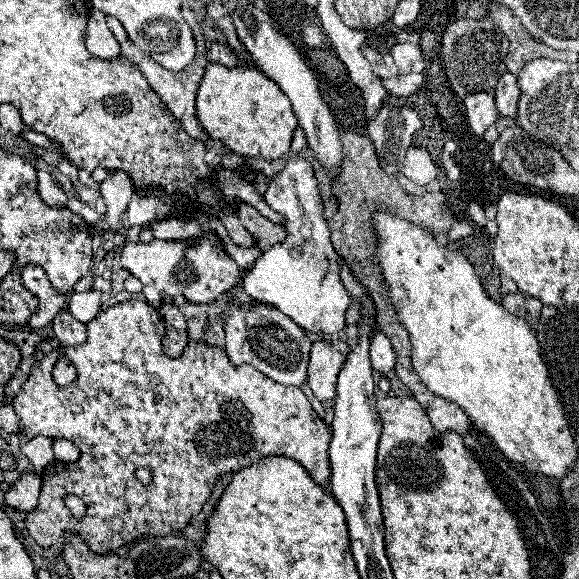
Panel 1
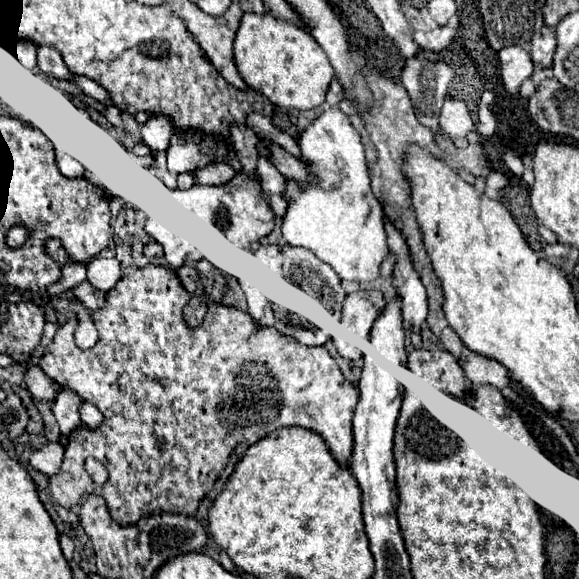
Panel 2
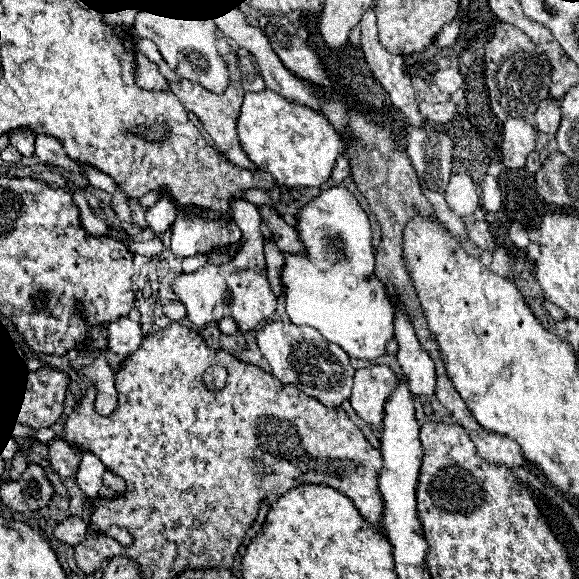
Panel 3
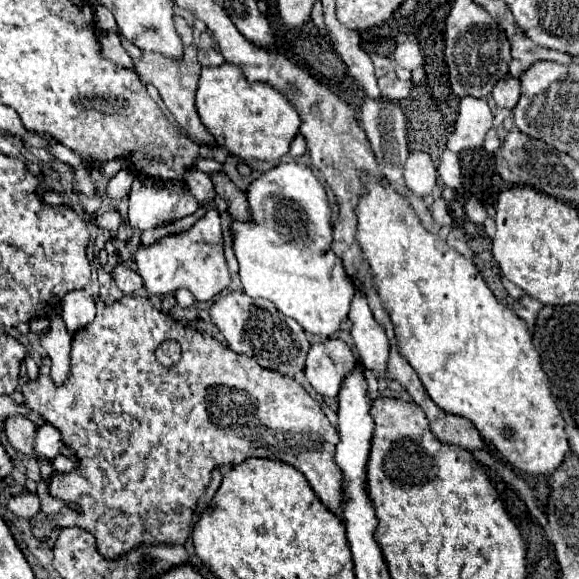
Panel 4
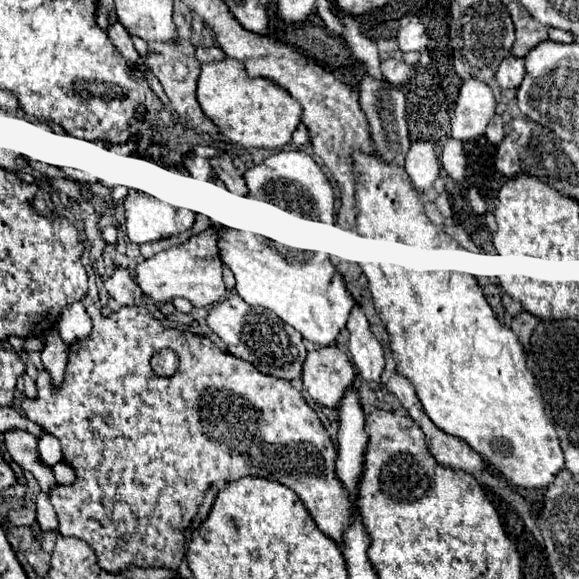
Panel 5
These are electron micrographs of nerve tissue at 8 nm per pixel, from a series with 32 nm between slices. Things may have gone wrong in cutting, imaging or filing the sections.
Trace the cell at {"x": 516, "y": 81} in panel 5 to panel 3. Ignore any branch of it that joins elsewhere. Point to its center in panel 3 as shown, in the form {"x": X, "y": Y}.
{"x": 548, "y": 116}

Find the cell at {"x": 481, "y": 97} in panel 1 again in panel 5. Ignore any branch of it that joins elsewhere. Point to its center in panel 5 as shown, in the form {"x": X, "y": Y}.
{"x": 472, "y": 113}

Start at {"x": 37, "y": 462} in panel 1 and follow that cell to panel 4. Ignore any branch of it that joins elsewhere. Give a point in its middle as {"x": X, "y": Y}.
{"x": 49, "y": 443}

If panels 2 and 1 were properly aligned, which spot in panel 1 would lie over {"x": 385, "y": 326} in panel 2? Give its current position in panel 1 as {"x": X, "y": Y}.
{"x": 353, "y": 373}

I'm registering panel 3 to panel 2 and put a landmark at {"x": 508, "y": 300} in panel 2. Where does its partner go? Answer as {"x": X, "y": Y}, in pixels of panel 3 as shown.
{"x": 517, "y": 374}

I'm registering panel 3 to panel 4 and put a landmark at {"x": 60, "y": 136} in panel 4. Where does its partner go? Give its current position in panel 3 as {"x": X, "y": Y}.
{"x": 102, "y": 165}

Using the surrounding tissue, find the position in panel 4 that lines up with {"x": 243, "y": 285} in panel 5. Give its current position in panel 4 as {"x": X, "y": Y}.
{"x": 245, "y": 275}

